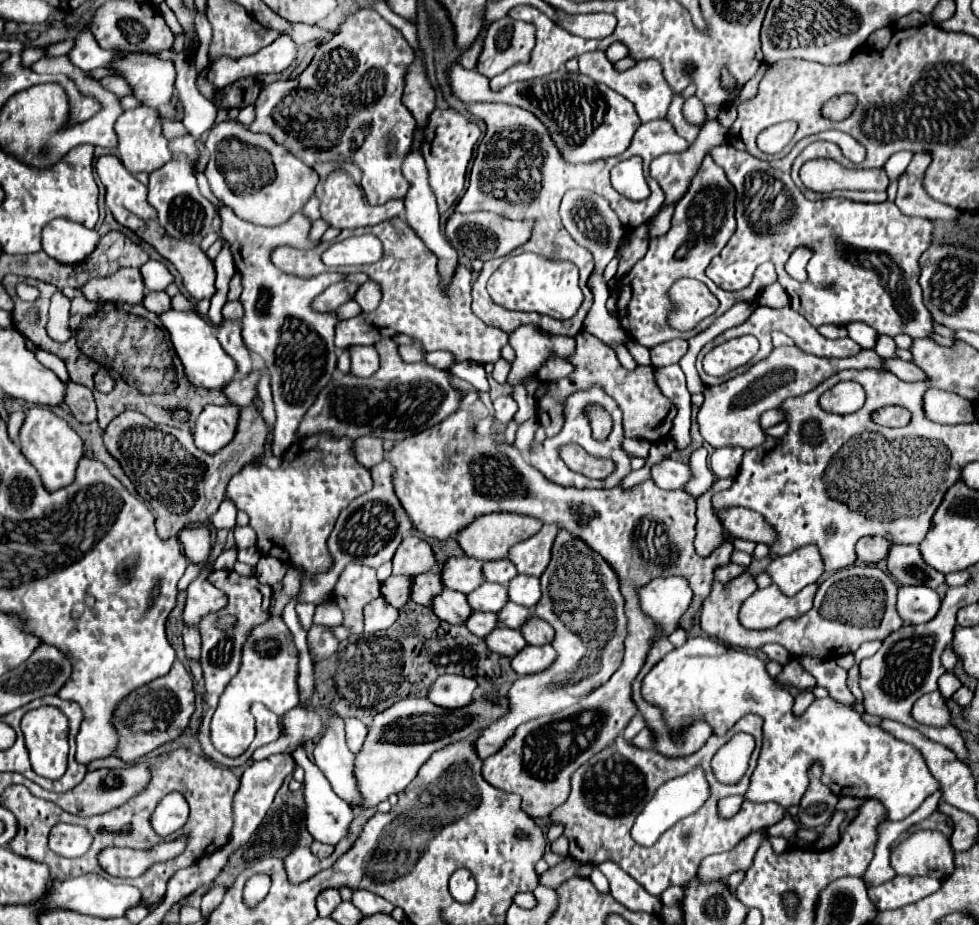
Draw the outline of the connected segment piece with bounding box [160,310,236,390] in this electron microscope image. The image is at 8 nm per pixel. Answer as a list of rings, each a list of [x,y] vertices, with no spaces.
[[[168,310],[168,312],[160,314],[160,320],[170,334],[172,346],[174,346],[174,350],[176,350],[176,354],[184,366],[186,378],[194,386],[216,390],[216,388],[222,388],[226,382],[232,380],[232,376],[236,374],[236,362],[222,350],[222,346],[218,344],[216,336],[214,336],[214,328],[208,322],[204,322],[192,310],[186,310],[186,312]]]

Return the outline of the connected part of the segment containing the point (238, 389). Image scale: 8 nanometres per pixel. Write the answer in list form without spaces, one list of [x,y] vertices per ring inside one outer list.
[[[254,370],[248,378],[234,378],[230,384],[226,384],[226,388],[222,388],[222,392],[226,394],[226,398],[236,404],[236,406],[250,406],[258,394],[256,386],[260,380],[262,370]]]

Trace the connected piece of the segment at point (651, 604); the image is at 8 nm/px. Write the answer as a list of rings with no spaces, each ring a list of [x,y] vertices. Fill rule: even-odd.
[[[682,576],[658,577],[638,590],[638,598],[643,612],[655,621],[662,634],[670,635],[690,606],[692,588]]]

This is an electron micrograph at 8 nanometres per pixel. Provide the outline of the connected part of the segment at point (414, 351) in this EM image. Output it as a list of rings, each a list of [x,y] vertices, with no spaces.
[[[416,340],[414,346],[400,346],[400,348],[398,348],[398,354],[400,354],[400,358],[406,360],[406,362],[418,362],[418,360],[422,360],[420,342]]]

